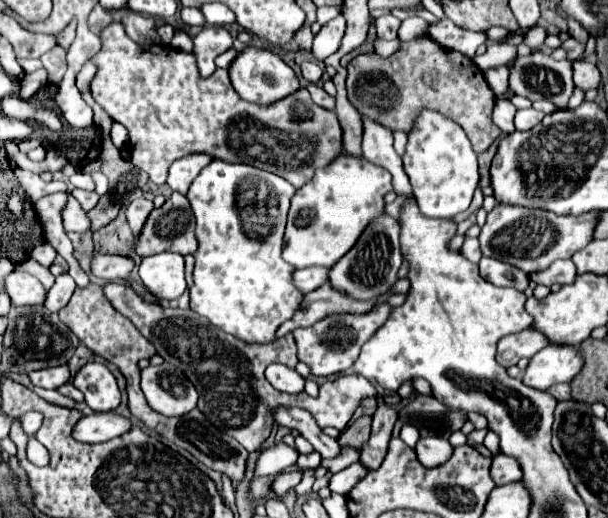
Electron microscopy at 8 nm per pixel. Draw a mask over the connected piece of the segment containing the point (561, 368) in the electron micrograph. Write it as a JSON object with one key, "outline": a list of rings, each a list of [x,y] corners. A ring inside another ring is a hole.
{"outline":[[[547,345],[531,357],[523,373],[523,383],[533,389],[547,391],[555,383],[571,383],[581,367],[583,359],[579,357],[577,347]]]}

